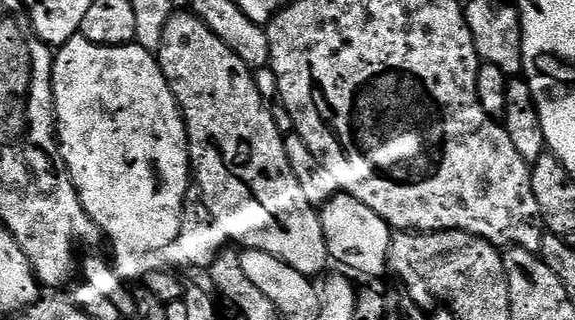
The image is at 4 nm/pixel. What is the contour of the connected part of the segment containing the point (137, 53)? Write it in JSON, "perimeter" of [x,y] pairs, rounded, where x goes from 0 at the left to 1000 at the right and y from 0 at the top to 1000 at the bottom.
{"perimeter":[[[141,106],[118,122],[92,178],[92,353],[99,375],[99,441],[106,450],[106,497],[120,534],[123,566],[134,594],[137,628],[144,653],[176,713],[176,731],[197,769],[195,819],[200,825],[205,859],[212,872],[230,875],[231,831],[250,797],[266,797],[271,784],[292,788],[303,753],[311,741],[315,700],[315,656],[322,606],[332,581],[332,513],[329,503],[329,431],[322,413],[322,375],[315,366],[315,341],[308,331],[304,303],[283,241],[280,209],[275,203],[268,163],[245,150],[240,141],[221,147],[174,147],[151,128]]]}

